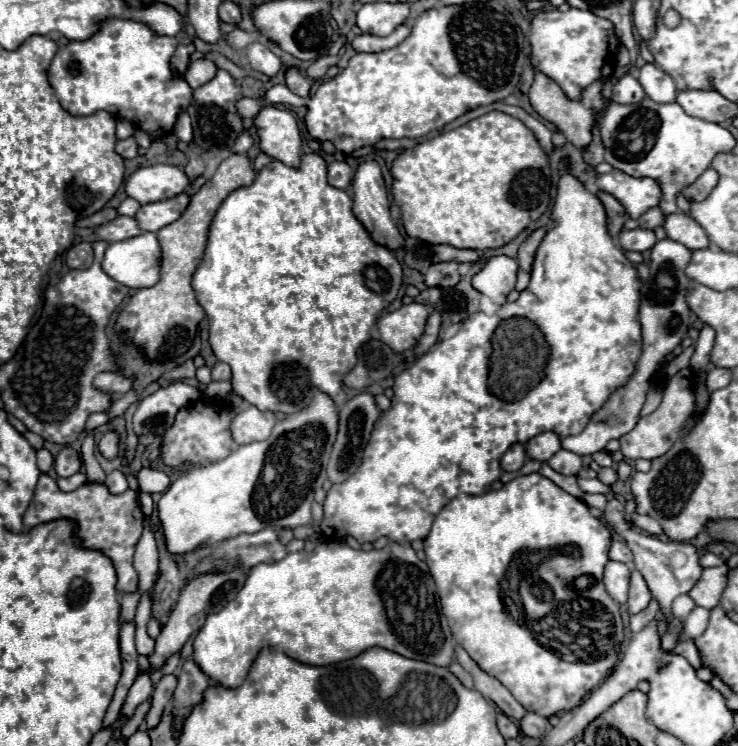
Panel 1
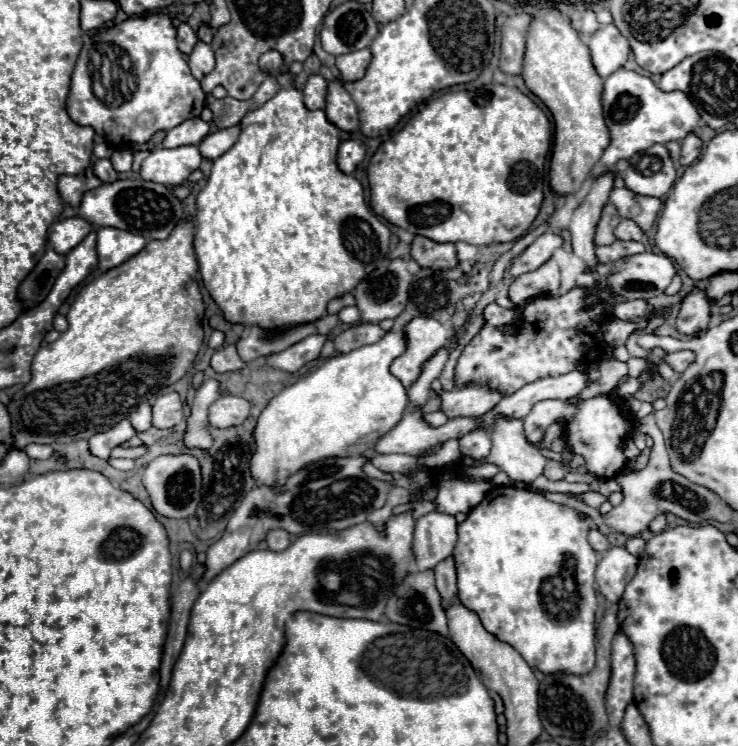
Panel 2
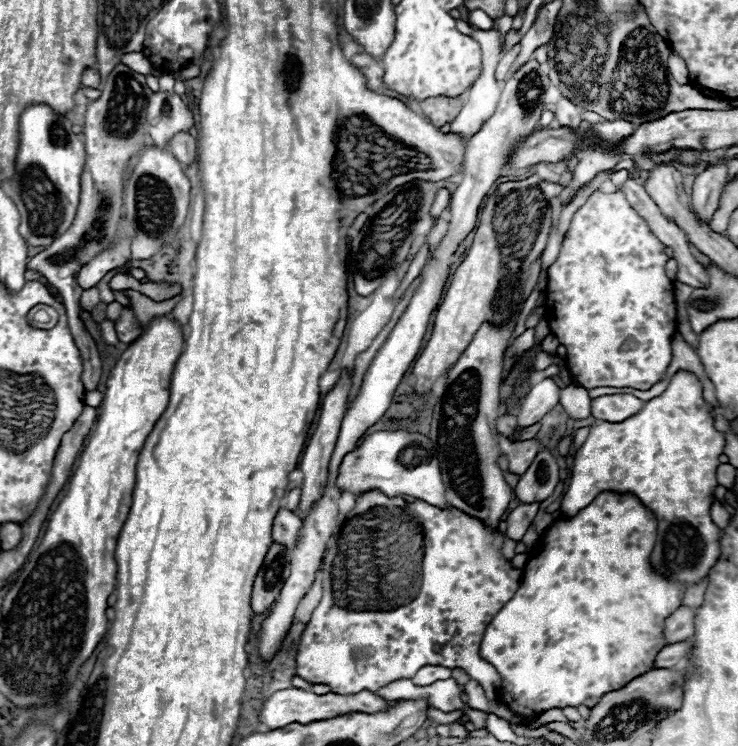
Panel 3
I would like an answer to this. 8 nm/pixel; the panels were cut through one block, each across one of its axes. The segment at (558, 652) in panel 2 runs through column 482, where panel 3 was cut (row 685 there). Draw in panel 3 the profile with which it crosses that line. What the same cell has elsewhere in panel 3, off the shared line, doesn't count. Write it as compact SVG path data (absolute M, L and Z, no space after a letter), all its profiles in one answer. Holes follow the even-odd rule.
M600 492L592 500L592 504L582 508L576 516L570 516L570 518L560 516L558 520L552 522L552 526L536 540L532 552L528 554L528 562L522 572L520 588L516 590L512 600L508 600L504 604L504 608L498 614L494 614L494 618L488 624L488 628L484 630L484 636L480 642L480 656L484 660L488 660L500 674L502 688L498 688L498 700L504 706L508 706L514 714L518 714L520 718L530 720L530 722L536 720L542 712L546 712L550 708L566 708L566 706L594 708L600 702L600 696L608 694L616 688L624 688L624 684L628 684L628 680L634 680L636 676L642 676L644 672L654 668L654 660L656 660L658 652L668 644L664 640L664 620L682 606L682 598L686 592L686 584L668 580L666 576L660 576L660 572L656 572L652 568L650 554L656 544L656 536L658 536L658 520L656 520L654 512L650 508L646 508L640 502L640 498L632 492Z

